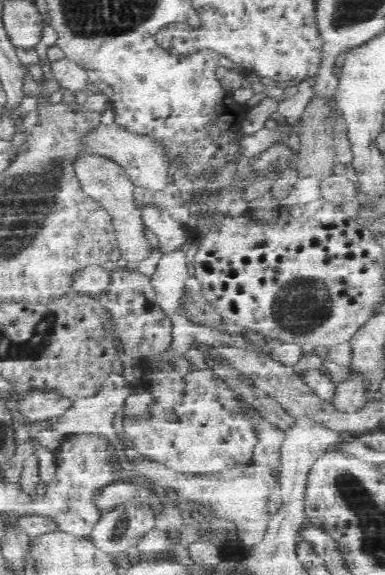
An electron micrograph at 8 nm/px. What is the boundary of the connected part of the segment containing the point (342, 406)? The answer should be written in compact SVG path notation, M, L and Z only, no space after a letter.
M350 366L351 373L343 382L339 382L333 397L333 407L340 412L359 411L367 403L369 388L365 378L353 370Z

